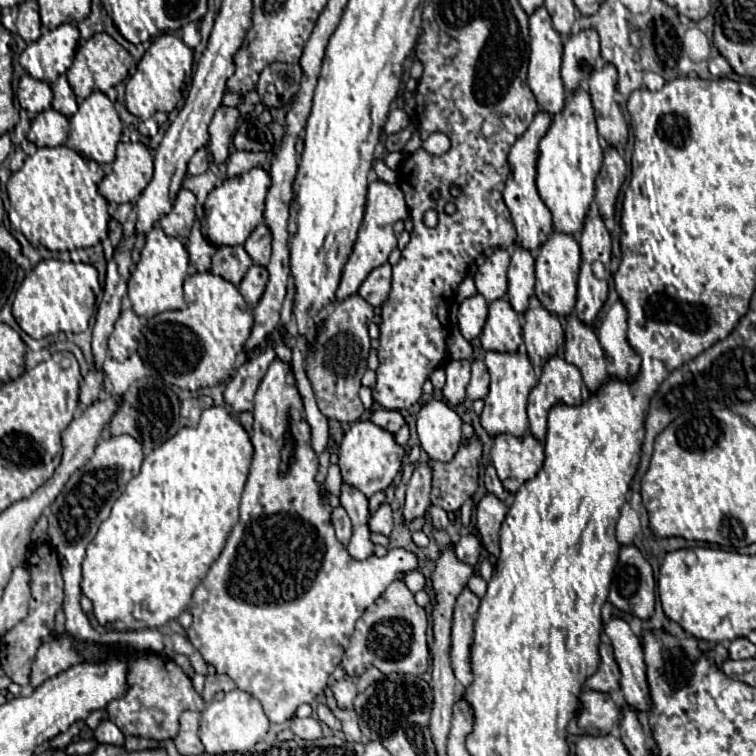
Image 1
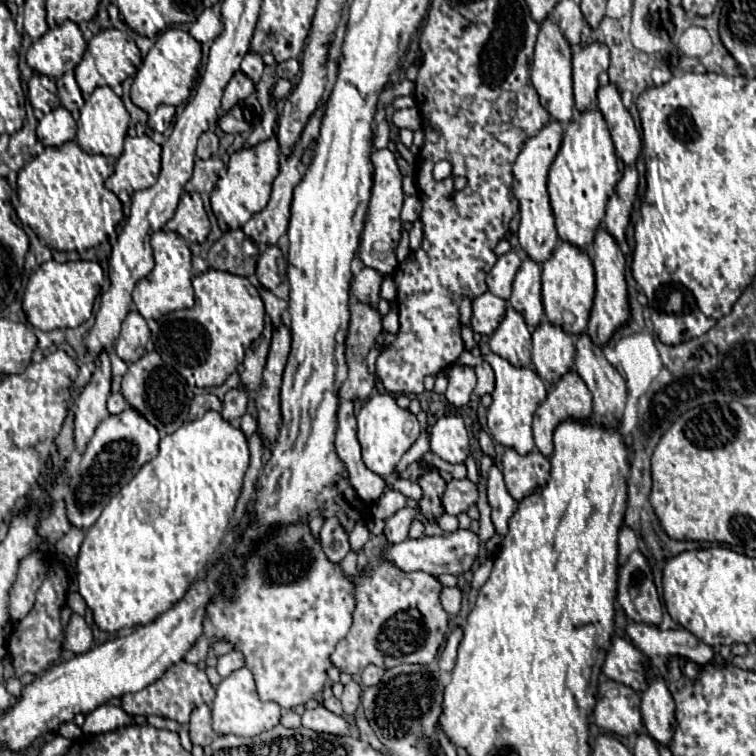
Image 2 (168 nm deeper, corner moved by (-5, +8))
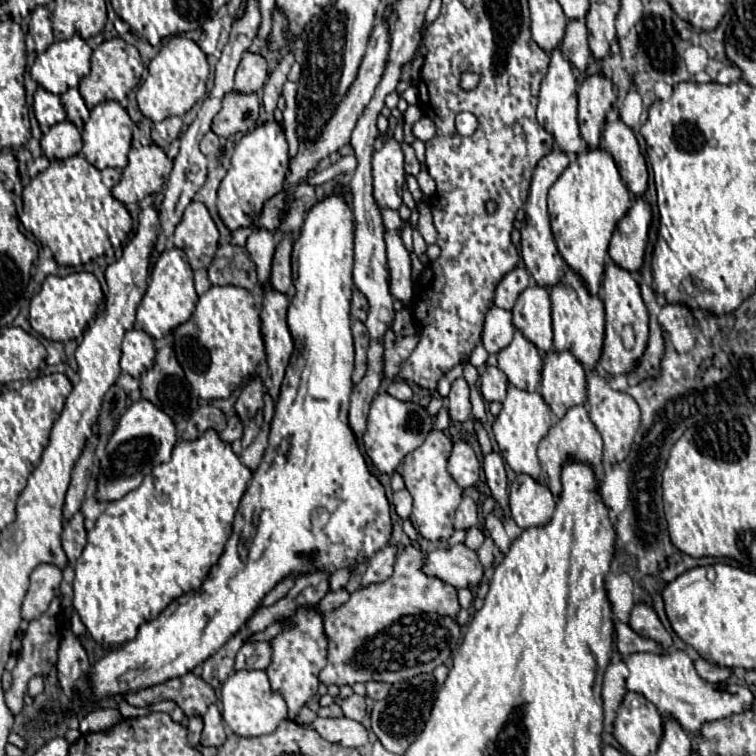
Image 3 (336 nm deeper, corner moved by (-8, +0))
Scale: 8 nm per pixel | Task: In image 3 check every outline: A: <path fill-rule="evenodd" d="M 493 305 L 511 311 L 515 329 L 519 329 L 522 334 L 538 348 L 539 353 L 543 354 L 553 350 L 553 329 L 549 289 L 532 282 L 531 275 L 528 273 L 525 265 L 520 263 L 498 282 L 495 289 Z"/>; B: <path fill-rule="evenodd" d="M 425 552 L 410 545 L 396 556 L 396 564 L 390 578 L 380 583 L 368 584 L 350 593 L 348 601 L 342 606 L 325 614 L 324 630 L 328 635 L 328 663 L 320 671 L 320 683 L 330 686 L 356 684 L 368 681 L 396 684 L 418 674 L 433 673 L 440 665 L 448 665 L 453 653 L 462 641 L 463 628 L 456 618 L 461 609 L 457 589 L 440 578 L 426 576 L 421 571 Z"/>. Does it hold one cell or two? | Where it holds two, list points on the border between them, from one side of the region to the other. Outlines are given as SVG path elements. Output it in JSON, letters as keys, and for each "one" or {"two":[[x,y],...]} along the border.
{"A":{"two":[[532,282],[517,296],[511,311]]},"B":"one"}

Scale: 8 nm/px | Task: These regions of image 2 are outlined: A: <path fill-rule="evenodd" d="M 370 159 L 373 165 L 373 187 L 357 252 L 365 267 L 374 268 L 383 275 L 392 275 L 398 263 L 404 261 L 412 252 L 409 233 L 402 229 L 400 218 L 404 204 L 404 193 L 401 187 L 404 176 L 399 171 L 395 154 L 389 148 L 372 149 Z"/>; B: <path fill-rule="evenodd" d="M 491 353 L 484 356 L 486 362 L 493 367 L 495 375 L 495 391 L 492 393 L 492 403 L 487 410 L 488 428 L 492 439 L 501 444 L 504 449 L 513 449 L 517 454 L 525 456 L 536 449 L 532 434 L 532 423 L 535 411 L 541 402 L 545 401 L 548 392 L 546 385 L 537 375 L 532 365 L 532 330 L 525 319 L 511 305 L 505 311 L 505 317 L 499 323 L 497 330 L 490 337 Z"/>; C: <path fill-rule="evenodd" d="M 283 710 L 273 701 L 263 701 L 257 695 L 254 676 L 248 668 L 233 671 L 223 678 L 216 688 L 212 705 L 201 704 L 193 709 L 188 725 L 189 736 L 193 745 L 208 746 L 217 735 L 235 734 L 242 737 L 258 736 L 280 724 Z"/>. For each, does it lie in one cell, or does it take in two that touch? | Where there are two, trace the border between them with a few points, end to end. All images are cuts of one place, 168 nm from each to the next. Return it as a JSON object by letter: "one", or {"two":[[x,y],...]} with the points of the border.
{"A":{"two":[[402,229],[399,241],[394,249],[395,257],[399,261]]},"B":{"two":[[491,352],[500,355],[513,365],[530,366]]},"C":{"two":[[210,705],[211,726],[217,734]]}}

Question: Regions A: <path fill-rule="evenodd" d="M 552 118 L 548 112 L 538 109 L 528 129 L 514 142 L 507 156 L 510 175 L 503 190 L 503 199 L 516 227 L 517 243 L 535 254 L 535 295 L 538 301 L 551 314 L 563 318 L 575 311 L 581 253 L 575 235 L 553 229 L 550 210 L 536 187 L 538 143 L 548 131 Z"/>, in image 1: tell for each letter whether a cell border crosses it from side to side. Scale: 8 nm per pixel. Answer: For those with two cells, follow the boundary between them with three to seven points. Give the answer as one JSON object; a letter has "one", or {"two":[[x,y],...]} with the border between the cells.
{"A":{"two":[[553,229],[543,242],[535,254]]}}

